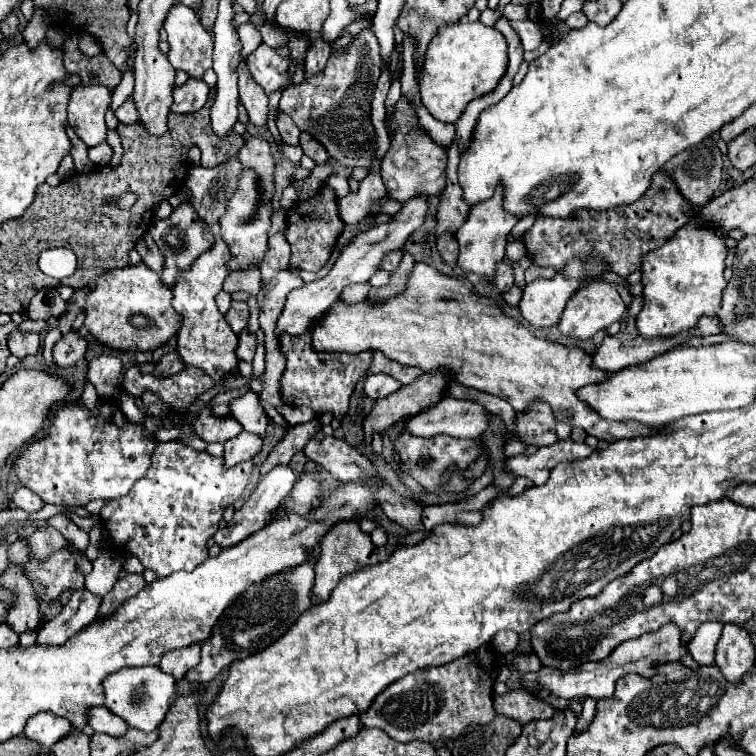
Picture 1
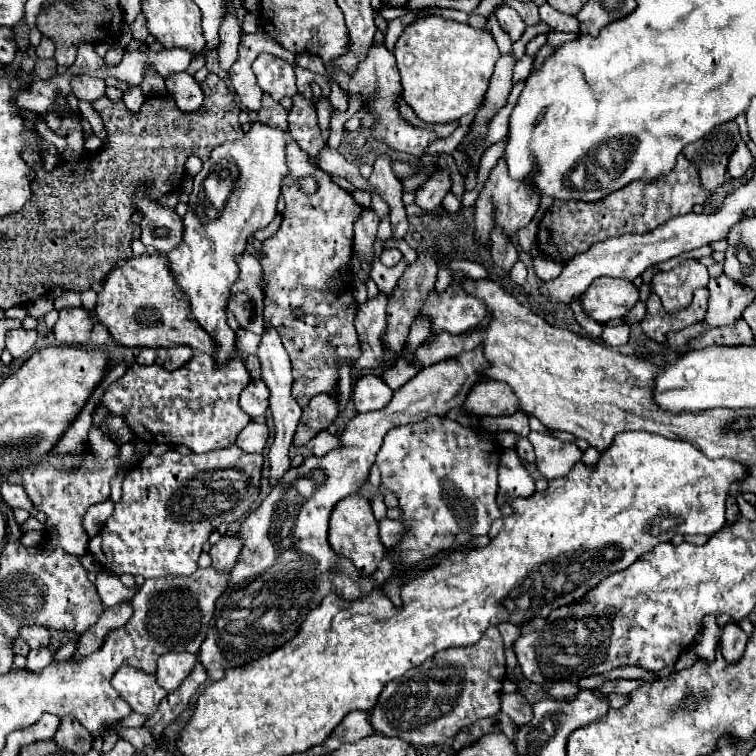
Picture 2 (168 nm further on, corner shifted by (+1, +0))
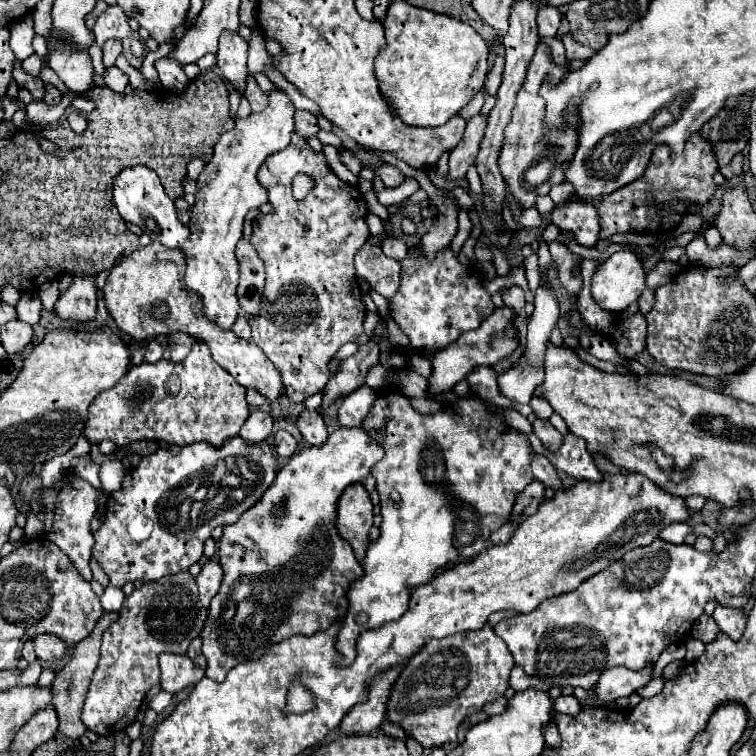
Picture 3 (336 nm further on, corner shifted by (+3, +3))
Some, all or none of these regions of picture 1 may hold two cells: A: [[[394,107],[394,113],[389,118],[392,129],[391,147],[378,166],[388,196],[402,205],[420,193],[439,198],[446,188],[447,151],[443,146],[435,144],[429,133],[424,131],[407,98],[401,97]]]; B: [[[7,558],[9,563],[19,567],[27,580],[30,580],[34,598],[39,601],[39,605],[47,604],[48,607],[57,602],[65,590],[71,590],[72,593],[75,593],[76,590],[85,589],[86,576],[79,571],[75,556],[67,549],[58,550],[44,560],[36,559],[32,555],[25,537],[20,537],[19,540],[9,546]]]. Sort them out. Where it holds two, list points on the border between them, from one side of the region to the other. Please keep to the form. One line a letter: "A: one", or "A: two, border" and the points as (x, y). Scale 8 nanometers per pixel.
A: one
B: one

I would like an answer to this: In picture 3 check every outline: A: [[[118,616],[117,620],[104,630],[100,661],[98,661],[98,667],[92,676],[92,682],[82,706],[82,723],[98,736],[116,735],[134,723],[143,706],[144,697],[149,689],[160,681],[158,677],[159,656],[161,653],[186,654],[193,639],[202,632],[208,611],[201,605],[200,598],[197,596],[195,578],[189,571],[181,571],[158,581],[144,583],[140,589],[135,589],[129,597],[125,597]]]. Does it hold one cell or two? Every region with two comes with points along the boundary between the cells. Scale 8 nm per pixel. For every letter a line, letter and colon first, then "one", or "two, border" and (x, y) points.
A: one

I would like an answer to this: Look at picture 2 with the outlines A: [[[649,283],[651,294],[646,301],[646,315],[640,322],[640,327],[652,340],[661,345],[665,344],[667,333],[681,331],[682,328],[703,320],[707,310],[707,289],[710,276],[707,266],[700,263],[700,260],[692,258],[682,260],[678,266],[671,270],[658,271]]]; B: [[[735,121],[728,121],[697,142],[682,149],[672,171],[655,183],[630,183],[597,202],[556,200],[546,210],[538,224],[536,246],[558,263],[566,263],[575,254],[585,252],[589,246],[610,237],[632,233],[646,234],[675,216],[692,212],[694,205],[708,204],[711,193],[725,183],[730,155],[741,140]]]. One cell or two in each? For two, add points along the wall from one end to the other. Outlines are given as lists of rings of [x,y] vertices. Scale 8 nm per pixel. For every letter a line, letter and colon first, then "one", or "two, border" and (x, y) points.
A: two, border (706, 288), (698, 288), (693, 293), (689, 305), (672, 314), (651, 293)
B: two, border (681, 152), (696, 168), (698, 183), (701, 188), (710, 193)

